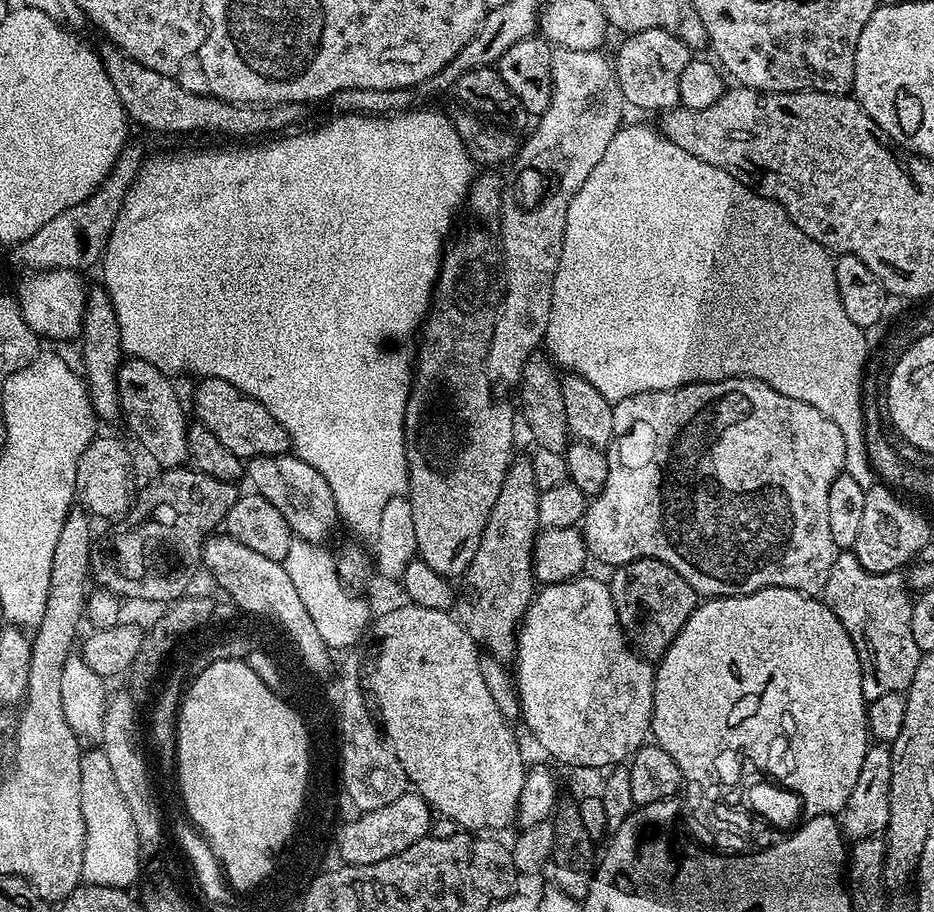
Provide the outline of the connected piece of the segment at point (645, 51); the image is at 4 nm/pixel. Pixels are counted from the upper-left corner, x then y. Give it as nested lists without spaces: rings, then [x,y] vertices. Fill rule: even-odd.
[[[647,28],[625,35],[621,40],[624,41],[621,42],[616,56],[614,55],[614,67],[625,105],[632,107],[633,104],[634,107],[645,108],[653,114],[677,107],[680,103],[678,81],[690,59],[687,46],[664,28]]]

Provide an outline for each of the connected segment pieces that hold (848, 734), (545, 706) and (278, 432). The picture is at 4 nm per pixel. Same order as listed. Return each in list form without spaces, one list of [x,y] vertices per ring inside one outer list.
[[[763,588],[745,596],[717,596],[705,599],[697,603],[686,626],[682,626],[682,630],[676,635],[676,641],[658,661],[658,667],[663,672],[668,672],[672,664],[716,664],[712,672],[716,672],[716,680],[720,680],[720,684],[736,680],[736,692],[732,692],[728,700],[744,700],[748,708],[760,708],[760,716],[756,716],[756,720],[748,720],[748,724],[752,724],[752,740],[756,740],[756,748],[752,748],[752,752],[756,752],[756,760],[760,760],[764,768],[772,768],[772,772],[780,776],[782,786],[789,793],[796,792],[797,798],[800,799],[799,807],[803,811],[815,816],[830,816],[843,810],[846,798],[850,798],[850,790],[854,790],[854,782],[858,782],[858,770],[862,770],[862,758],[866,758],[870,747],[868,709],[862,694],[862,674],[854,642],[850,642],[850,634],[846,634],[842,622],[838,622],[838,618],[829,610],[823,599],[807,596],[805,592],[795,592],[789,588]]]
[[[581,574],[571,580],[564,580],[560,584],[550,584],[541,587],[533,595],[532,604],[526,610],[520,630],[516,634],[516,655],[514,657],[514,683],[516,694],[520,698],[520,716],[526,727],[532,731],[532,736],[556,760],[568,764],[572,768],[584,766],[619,765],[627,761],[637,748],[645,743],[652,726],[652,703],[654,702],[654,686],[656,678],[654,668],[649,661],[641,658],[624,639],[624,632],[618,622],[618,614],[614,610],[612,595],[607,583],[602,579],[595,580],[589,574]]]
[[[206,376],[199,381],[200,385],[192,392],[192,404],[196,407],[195,419],[206,426],[230,450],[230,454],[239,456],[247,462],[254,456],[282,456],[289,451],[288,432],[254,398],[250,398],[242,390],[238,390],[230,382],[222,382],[217,376]]]

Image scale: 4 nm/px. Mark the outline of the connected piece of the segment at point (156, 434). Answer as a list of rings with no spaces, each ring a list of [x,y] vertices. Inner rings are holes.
[[[132,360],[132,372],[136,375],[136,380],[120,380],[120,416],[128,423],[131,439],[140,443],[149,461],[160,464],[161,469],[182,468],[189,463],[188,443],[186,442],[186,432],[189,421],[184,420],[184,408],[180,405],[180,396],[176,393],[176,388],[171,384],[169,377],[158,370],[158,366],[150,366],[150,362]]]

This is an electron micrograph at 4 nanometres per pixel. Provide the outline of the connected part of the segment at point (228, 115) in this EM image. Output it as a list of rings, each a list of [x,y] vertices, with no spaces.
[[[104,42],[104,45],[102,45],[101,48],[98,48],[98,55],[100,61],[102,62],[102,66],[106,70],[106,74],[110,78],[110,82],[114,82],[114,90],[118,90],[118,98],[120,99],[121,106],[124,108],[124,115],[127,116],[129,121],[132,121],[135,125],[136,123],[141,124],[142,127],[149,128],[152,132],[217,132],[220,136],[256,136],[252,138],[260,138],[263,137],[260,136],[263,132],[272,132],[268,134],[280,134],[285,130],[295,129],[297,126],[300,126],[295,126],[295,124],[302,123],[303,120],[307,118],[308,112],[310,112],[309,105],[306,104],[231,104],[230,102],[220,100],[218,97],[211,94],[191,92],[180,85],[179,79],[177,79],[176,76],[163,76],[154,70],[150,70],[146,66],[142,66],[138,62],[134,62],[134,58],[127,56],[121,48],[111,42]]]

